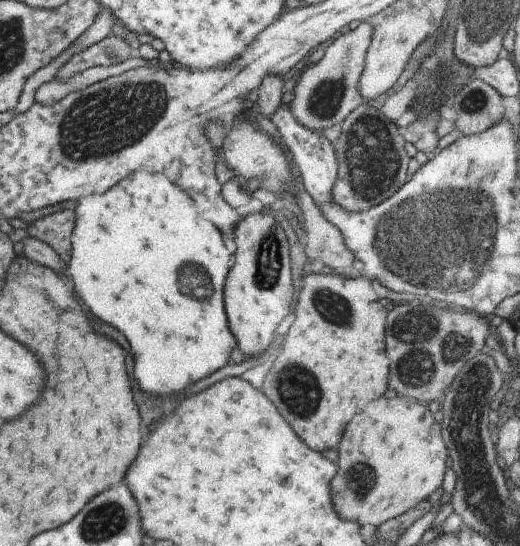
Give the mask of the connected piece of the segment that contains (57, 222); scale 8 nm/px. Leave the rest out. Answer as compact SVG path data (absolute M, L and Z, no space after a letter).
M56 210L29 222L25 227L26 232L54 250L62 262L68 262L68 238L74 226L74 217L73 210Z

